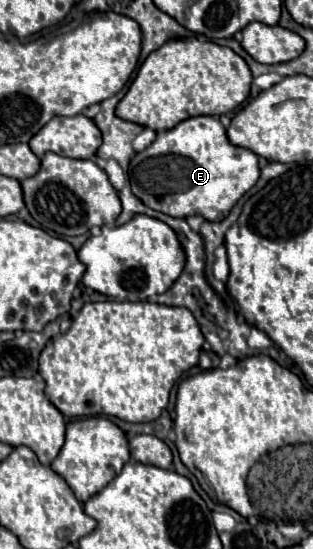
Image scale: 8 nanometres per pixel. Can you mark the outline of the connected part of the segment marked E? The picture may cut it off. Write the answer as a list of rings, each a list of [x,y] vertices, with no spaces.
[[[196,116],[180,122],[172,130],[158,132],[156,140],[130,160],[128,174],[130,174],[132,192],[152,210],[164,212],[174,218],[200,214],[210,222],[220,222],[228,216],[230,208],[256,184],[260,168],[258,168],[258,156],[254,152],[228,142],[226,128],[220,124],[216,116]]]

